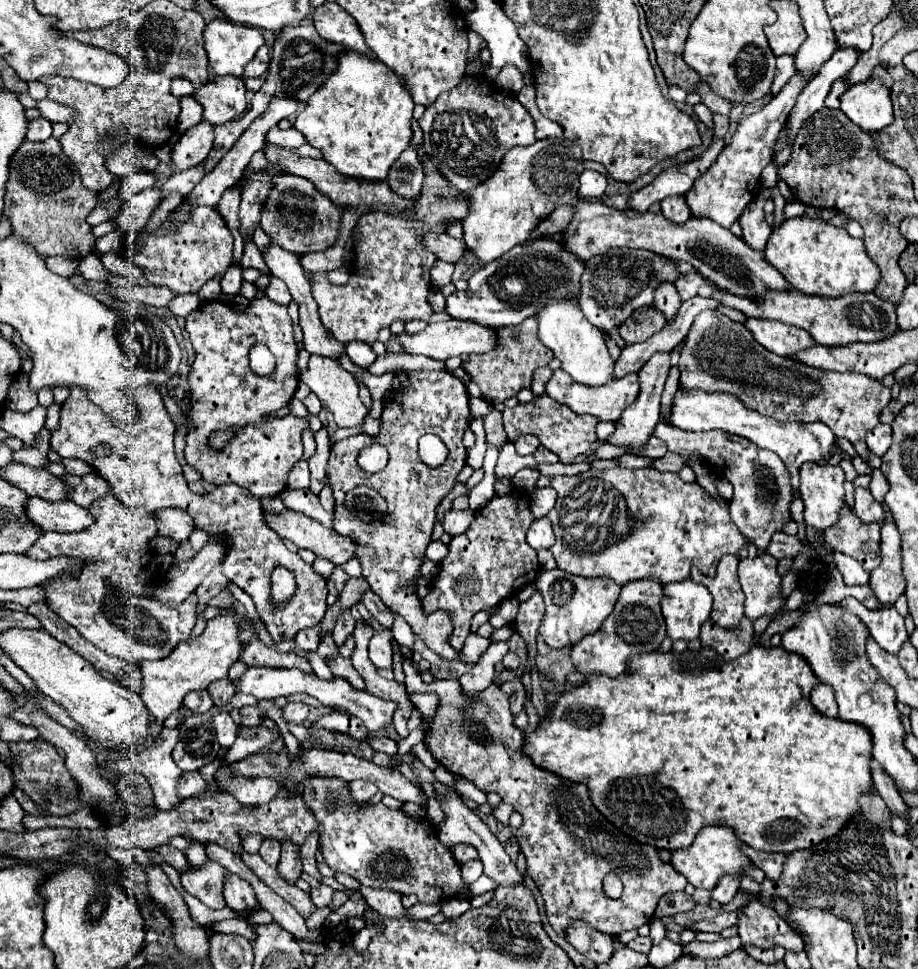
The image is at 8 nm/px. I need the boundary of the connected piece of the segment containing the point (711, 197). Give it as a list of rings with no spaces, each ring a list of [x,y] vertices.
[[[794,74],[778,96],[774,96],[760,112],[746,116],[740,122],[730,146],[726,146],[720,152],[716,162],[694,182],[694,188],[686,192],[686,204],[690,206],[692,216],[706,216],[718,222],[722,228],[730,228],[742,216],[744,208],[758,194],[760,172],[770,164],[770,158],[774,154],[774,140],[778,138],[778,132],[784,128],[784,122],[804,86],[806,80],[802,80],[802,74]]]

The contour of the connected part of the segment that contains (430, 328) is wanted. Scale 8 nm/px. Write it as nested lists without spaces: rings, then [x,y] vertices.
[[[440,320],[432,322],[426,326],[426,330],[418,334],[408,334],[402,332],[400,336],[390,336],[386,342],[386,352],[390,354],[422,354],[434,360],[448,360],[452,356],[462,356],[462,354],[472,354],[472,352],[490,352],[496,346],[496,336],[492,328],[474,324],[474,322],[462,322],[462,320]]]

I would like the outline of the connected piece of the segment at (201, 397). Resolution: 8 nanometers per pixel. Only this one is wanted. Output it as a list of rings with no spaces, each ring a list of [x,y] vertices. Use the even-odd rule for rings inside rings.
[[[266,296],[262,300],[250,300],[244,312],[238,312],[232,304],[212,300],[186,316],[186,332],[196,354],[188,372],[190,426],[186,432],[186,462],[210,484],[232,482],[256,498],[278,496],[286,488],[294,462],[302,458],[300,436],[309,428],[306,417],[292,414],[265,419],[268,414],[288,406],[298,388],[298,344],[288,308]],[[256,342],[264,342],[276,356],[276,368],[270,376],[258,376],[248,366],[248,352]],[[218,430],[232,430],[236,436],[226,446],[212,448],[208,440]]]

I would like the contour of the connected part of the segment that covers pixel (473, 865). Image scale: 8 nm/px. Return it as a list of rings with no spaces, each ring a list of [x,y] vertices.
[[[470,860],[470,862],[464,864],[464,868],[460,872],[462,872],[462,882],[470,884],[470,882],[474,882],[482,876],[482,862],[480,860],[474,860],[474,862]]]

